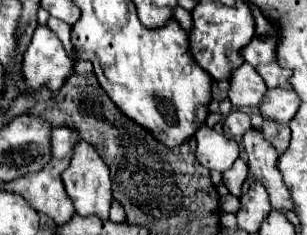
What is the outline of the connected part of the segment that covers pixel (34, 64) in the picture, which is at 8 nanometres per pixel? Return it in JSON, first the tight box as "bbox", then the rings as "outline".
{"bbox":[22,27,72,91],"outline":[[[36,27],[34,37],[22,57],[22,79],[26,91],[42,87],[58,91],[72,73],[72,59],[66,55],[62,41],[48,27]]]}

